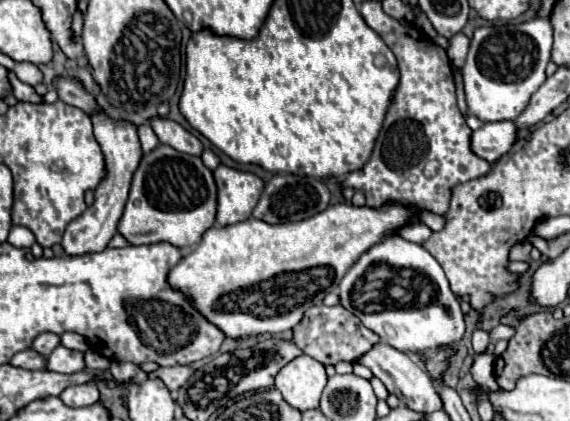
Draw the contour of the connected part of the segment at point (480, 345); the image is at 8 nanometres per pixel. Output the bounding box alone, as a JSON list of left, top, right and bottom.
[473,327,489,355]

